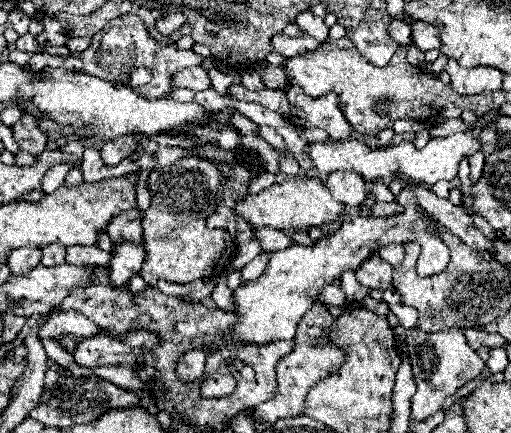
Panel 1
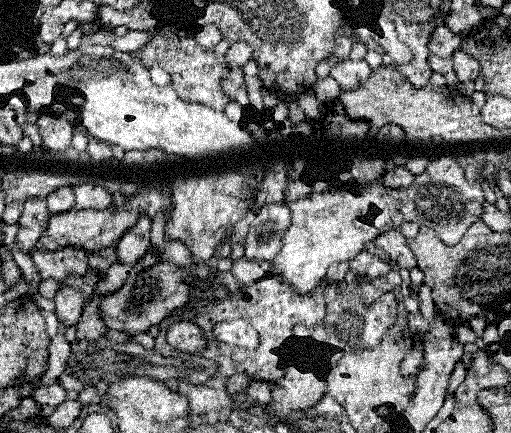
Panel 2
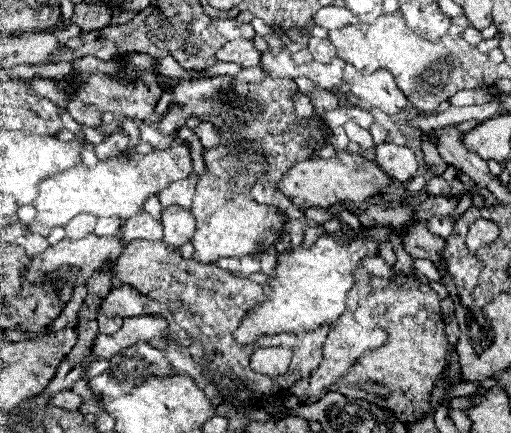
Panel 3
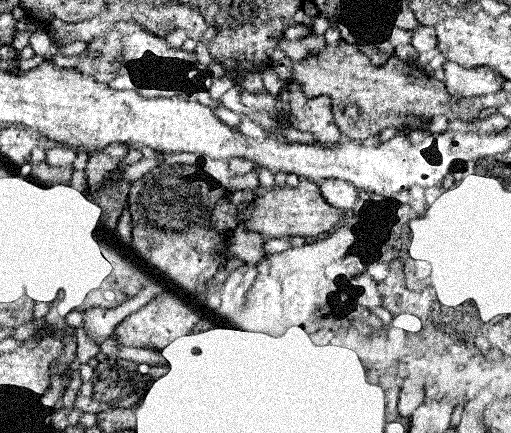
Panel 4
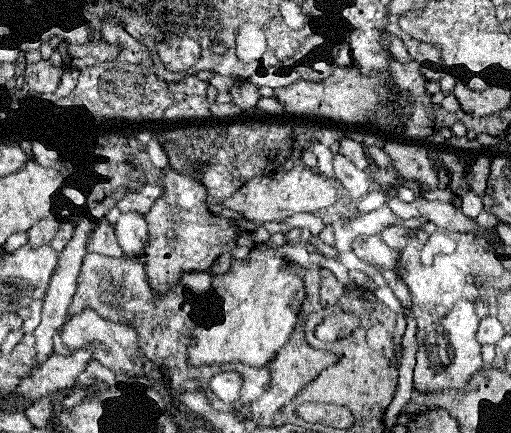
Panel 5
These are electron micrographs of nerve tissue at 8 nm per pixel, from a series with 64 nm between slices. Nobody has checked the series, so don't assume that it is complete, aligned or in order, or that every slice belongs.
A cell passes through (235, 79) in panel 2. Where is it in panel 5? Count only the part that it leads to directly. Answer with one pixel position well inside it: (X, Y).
(193, 109)

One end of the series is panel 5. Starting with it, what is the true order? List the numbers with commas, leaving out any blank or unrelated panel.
5, 3, 1, 4, 2

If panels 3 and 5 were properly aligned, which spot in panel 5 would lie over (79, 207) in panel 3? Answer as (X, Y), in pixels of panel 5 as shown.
(37, 215)

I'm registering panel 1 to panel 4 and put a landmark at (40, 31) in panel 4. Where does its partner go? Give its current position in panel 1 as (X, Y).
(53, 21)

